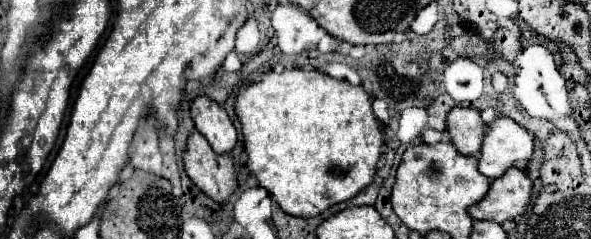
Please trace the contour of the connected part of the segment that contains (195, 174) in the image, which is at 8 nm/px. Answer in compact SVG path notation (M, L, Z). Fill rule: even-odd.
M194 132L188 140L184 168L190 180L216 204L228 202L228 198L238 188L232 156L214 154L208 140L200 132Z

